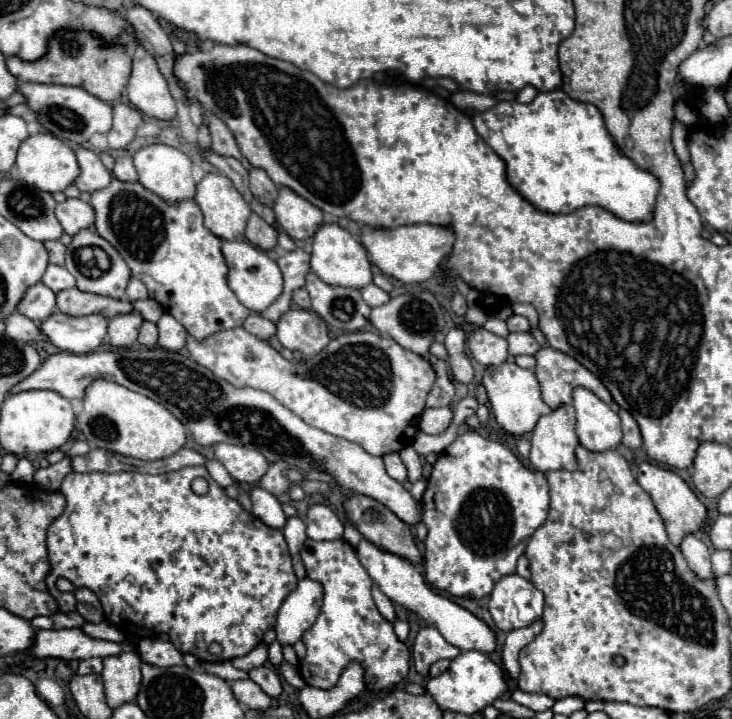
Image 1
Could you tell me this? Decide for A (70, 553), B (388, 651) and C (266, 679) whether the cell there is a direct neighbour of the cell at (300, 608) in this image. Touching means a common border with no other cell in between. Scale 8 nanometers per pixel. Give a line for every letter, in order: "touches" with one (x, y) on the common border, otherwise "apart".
A: touches (282, 602)
B: touches (320, 606)
C: apart

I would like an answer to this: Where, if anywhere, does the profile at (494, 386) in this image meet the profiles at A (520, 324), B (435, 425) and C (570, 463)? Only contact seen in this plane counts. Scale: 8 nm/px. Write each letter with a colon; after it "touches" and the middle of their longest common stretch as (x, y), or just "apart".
A: apart
B: apart
C: touches (537, 421)

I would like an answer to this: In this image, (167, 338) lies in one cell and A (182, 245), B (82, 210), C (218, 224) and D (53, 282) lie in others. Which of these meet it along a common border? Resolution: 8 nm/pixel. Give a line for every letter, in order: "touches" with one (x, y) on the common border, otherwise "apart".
A: touches (178, 321)
B: apart
C: apart
D: apart

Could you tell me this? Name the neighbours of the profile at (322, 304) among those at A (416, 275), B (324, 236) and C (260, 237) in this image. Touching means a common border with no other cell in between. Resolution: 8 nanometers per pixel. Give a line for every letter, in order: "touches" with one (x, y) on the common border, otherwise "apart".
A: apart
B: touches (332, 284)
C: apart

